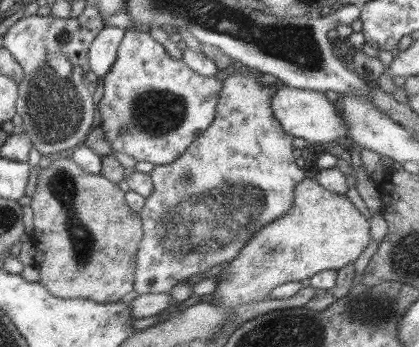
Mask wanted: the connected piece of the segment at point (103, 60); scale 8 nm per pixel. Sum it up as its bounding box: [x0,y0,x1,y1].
[87,25,126,78]

